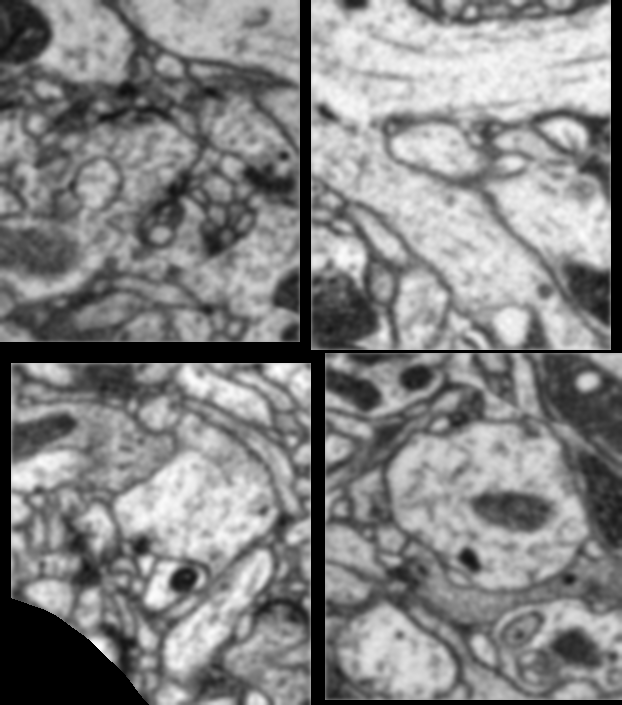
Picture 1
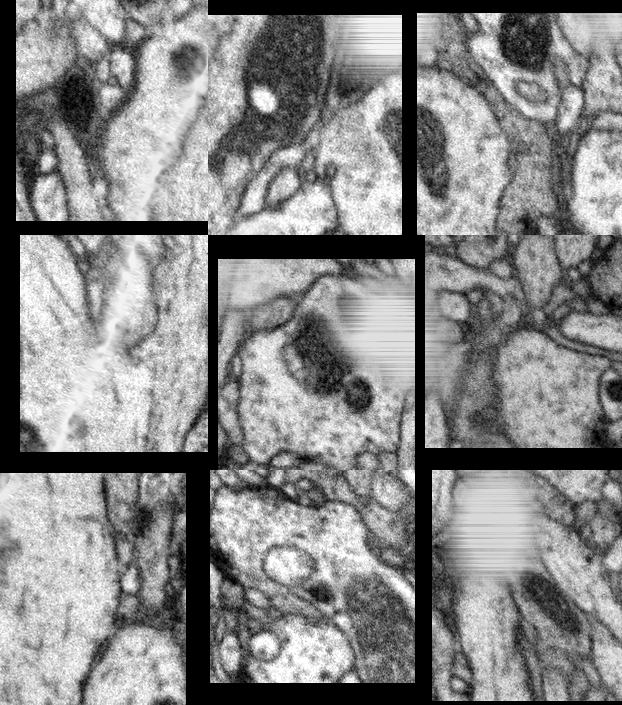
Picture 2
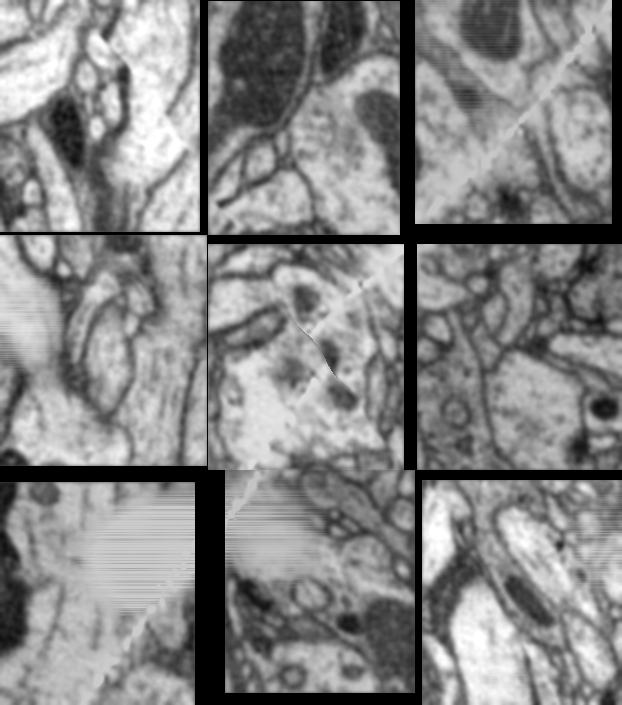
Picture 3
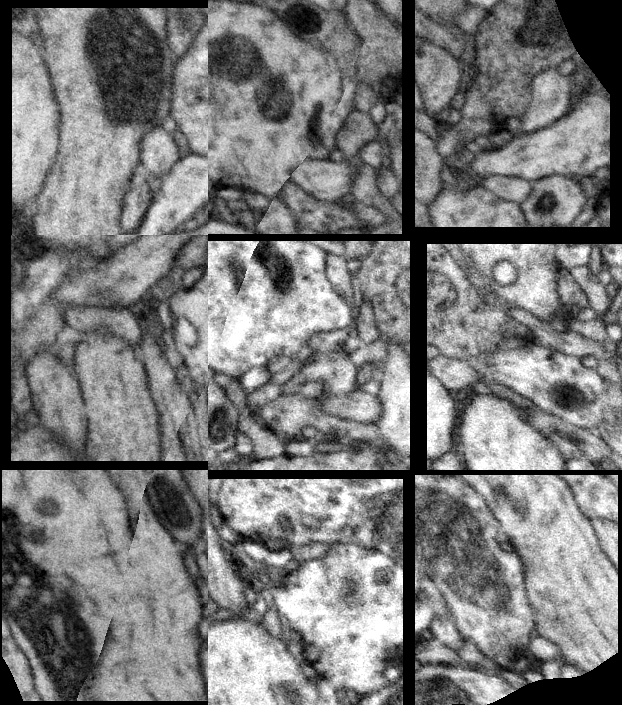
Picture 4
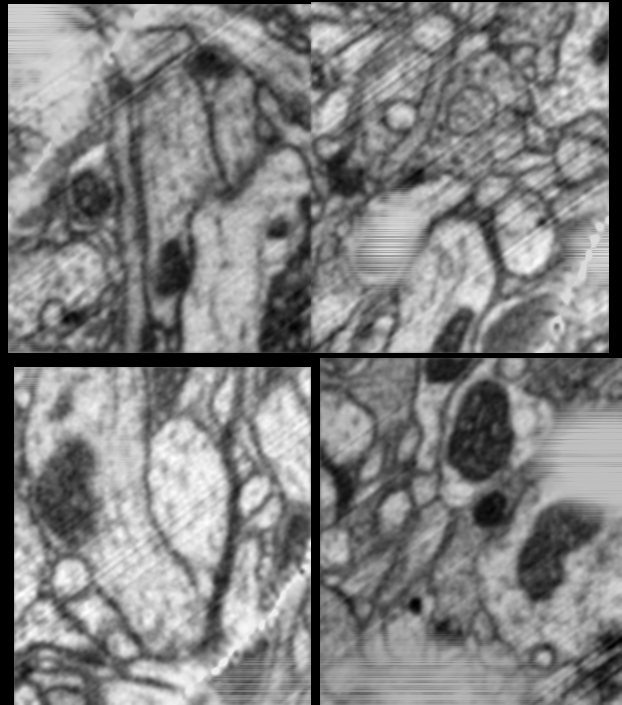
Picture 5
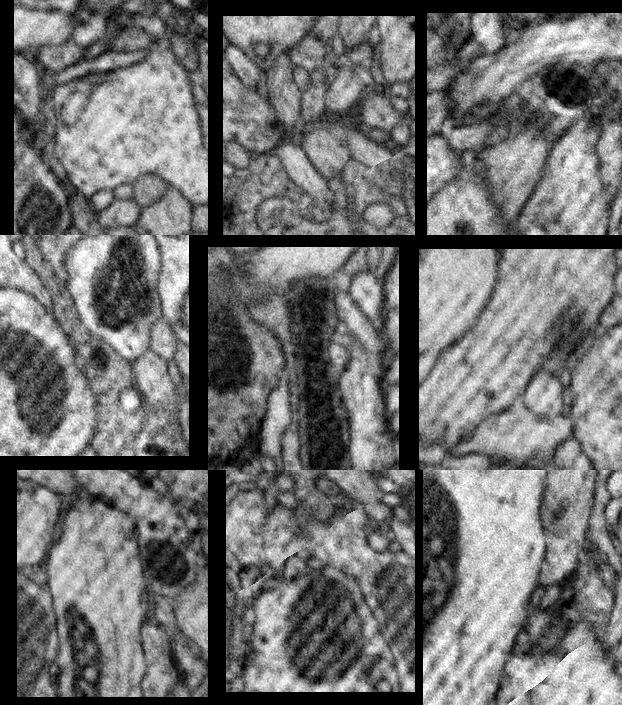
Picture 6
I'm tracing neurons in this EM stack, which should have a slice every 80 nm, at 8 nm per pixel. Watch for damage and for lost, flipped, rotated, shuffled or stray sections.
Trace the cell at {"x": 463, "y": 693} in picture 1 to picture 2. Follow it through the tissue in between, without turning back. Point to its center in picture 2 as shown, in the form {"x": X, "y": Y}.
{"x": 606, "y": 120}

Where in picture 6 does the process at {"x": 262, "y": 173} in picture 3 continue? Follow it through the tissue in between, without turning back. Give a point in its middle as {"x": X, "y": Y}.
{"x": 545, "y": 395}

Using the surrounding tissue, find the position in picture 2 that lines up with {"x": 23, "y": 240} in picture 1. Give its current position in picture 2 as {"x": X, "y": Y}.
{"x": 376, "y": 648}

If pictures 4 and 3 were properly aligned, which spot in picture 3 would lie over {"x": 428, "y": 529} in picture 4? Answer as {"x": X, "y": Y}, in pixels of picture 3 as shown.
{"x": 404, "y": 650}

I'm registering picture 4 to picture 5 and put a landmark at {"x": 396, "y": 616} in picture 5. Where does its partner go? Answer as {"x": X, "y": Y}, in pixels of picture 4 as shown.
{"x": 440, "y": 51}

